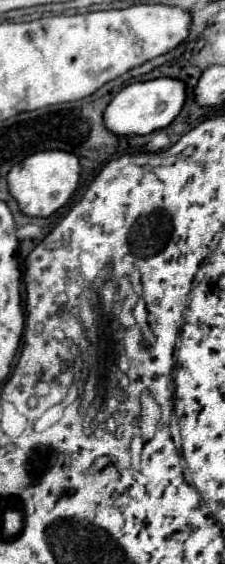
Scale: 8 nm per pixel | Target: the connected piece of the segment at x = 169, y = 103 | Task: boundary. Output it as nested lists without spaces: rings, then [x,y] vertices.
[[[159,77],[153,81],[137,81],[123,87],[109,107],[105,109],[105,125],[115,135],[147,135],[155,129],[171,125],[171,121],[181,113],[187,93],[185,83],[173,77]]]

